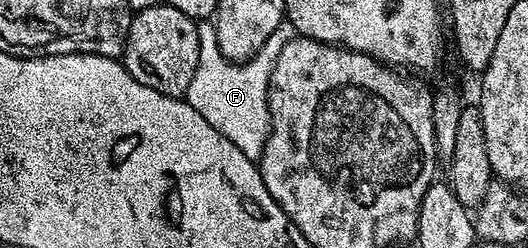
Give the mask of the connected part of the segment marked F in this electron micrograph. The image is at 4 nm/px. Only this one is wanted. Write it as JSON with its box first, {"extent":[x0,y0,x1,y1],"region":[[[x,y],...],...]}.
{"extent":[187,19,297,162],"region":[[[286,19],[281,21],[274,35],[266,39],[264,46],[253,57],[237,63],[229,61],[218,47],[216,27],[211,20],[201,20],[199,27],[198,67],[194,67],[194,79],[190,79],[187,103],[202,115],[202,119],[206,119],[206,123],[210,123],[210,127],[214,127],[214,131],[226,135],[226,139],[230,139],[230,143],[234,143],[234,147],[238,147],[242,155],[259,162],[266,147],[266,139],[272,134],[268,110],[268,80],[282,47],[297,36],[296,28]]]}

